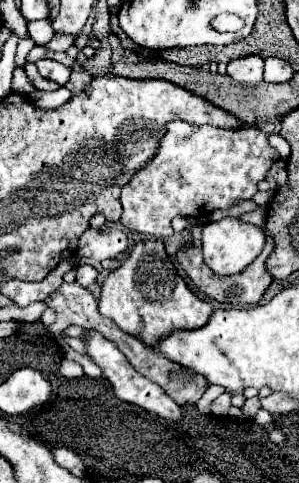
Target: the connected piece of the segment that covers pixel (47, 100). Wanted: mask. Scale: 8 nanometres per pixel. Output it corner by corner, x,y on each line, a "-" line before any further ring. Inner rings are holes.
60,87
60,89
50,91
50,93
46,93
46,91
34,91
34,95
32,95
34,103
36,103
38,107
42,107
42,109
58,109
58,107
64,105
70,97
72,97
72,93
70,93
66,87

